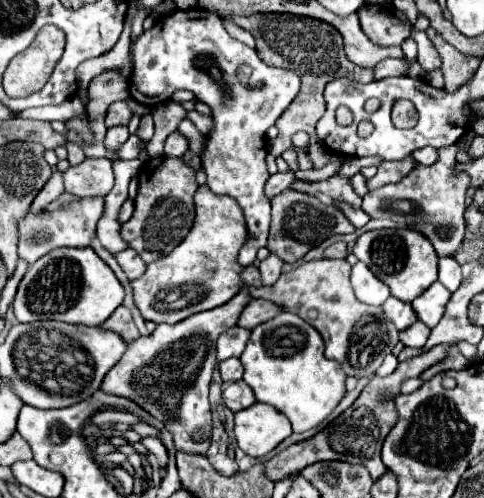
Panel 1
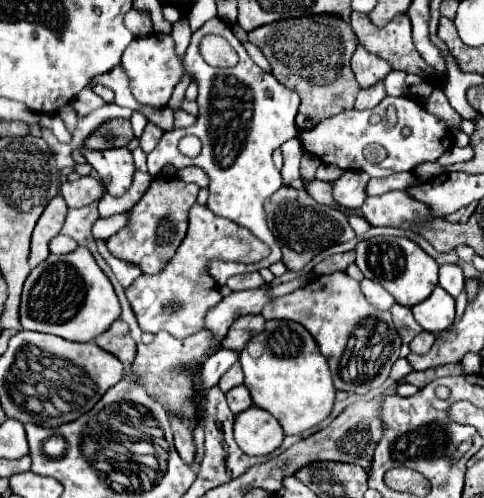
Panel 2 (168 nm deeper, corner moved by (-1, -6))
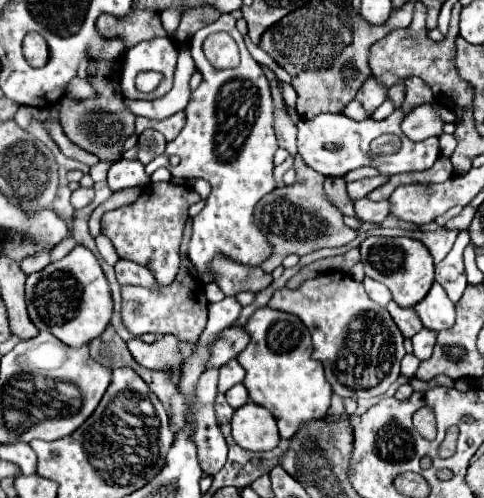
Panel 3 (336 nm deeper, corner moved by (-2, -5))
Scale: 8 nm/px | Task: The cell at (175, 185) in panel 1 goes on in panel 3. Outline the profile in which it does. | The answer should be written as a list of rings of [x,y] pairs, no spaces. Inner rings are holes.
[[[150,183],[144,187],[136,203],[108,211],[102,217],[102,233],[112,241],[120,259],[130,259],[152,271],[160,285],[170,285],[180,267],[180,241],[188,219],[190,205],[198,203],[200,195],[192,187],[168,183]]]

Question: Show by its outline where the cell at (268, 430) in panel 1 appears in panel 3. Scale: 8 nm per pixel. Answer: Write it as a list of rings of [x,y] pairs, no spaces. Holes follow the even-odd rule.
[[[252,401],[236,409],[232,417],[232,437],[248,451],[272,451],[280,441],[272,413]]]

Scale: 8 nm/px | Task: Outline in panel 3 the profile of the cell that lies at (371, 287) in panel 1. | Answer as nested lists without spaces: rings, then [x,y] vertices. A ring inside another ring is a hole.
[[[364,277],[362,285],[364,285],[366,293],[370,295],[370,299],[376,301],[376,303],[380,303],[382,307],[386,307],[392,301],[392,295],[390,295],[390,291],[388,291],[386,285],[382,285],[382,283],[378,283],[378,281],[370,279],[370,277]]]

